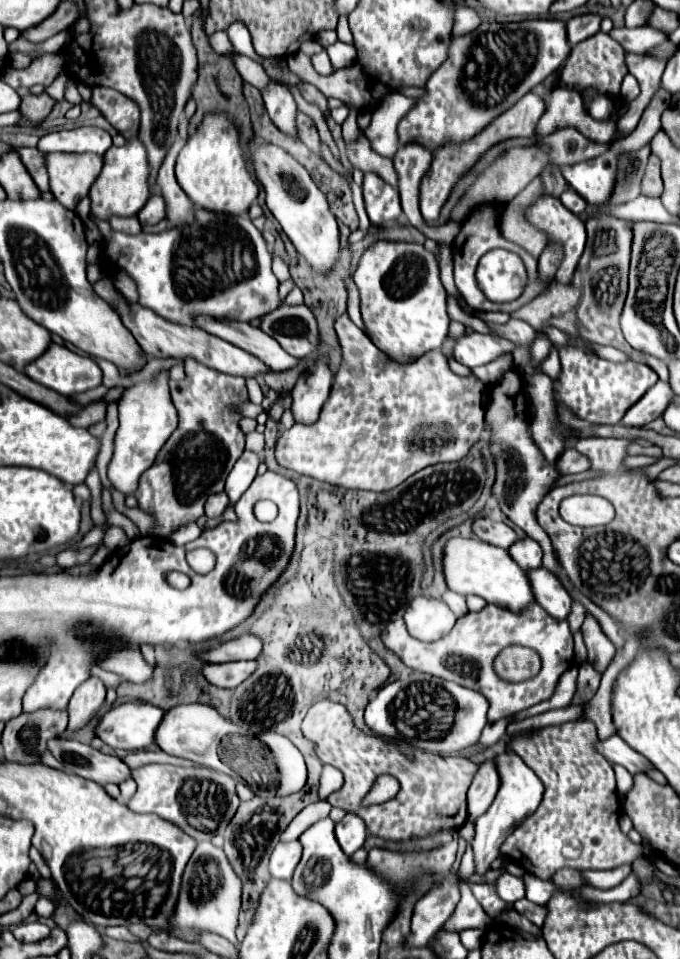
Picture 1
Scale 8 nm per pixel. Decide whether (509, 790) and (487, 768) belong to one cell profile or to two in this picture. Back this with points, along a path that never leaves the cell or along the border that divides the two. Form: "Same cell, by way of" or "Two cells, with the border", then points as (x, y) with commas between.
Two cells, with the border (474, 821), (475, 818), (483, 815), (490, 808), (500, 788), (500, 776), (493, 760)

